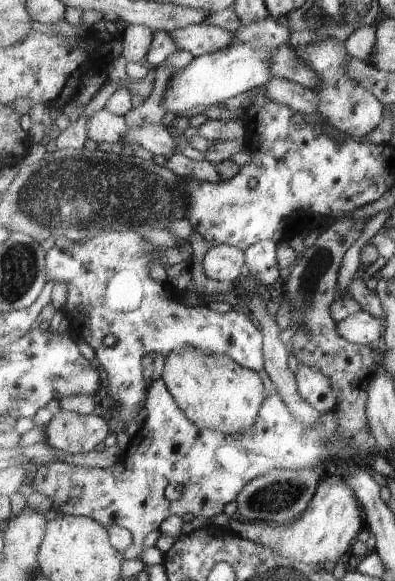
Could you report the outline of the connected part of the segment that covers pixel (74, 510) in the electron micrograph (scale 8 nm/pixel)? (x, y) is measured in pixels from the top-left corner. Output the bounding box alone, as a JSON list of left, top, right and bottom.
[30,379,360,560]

